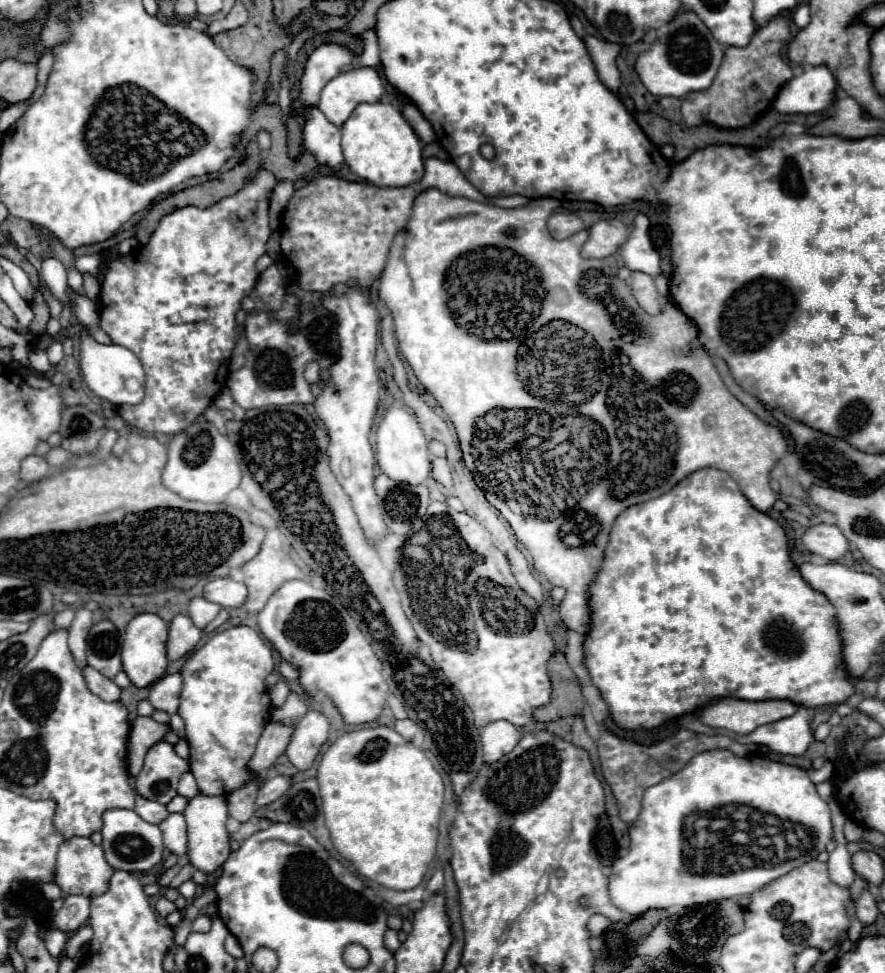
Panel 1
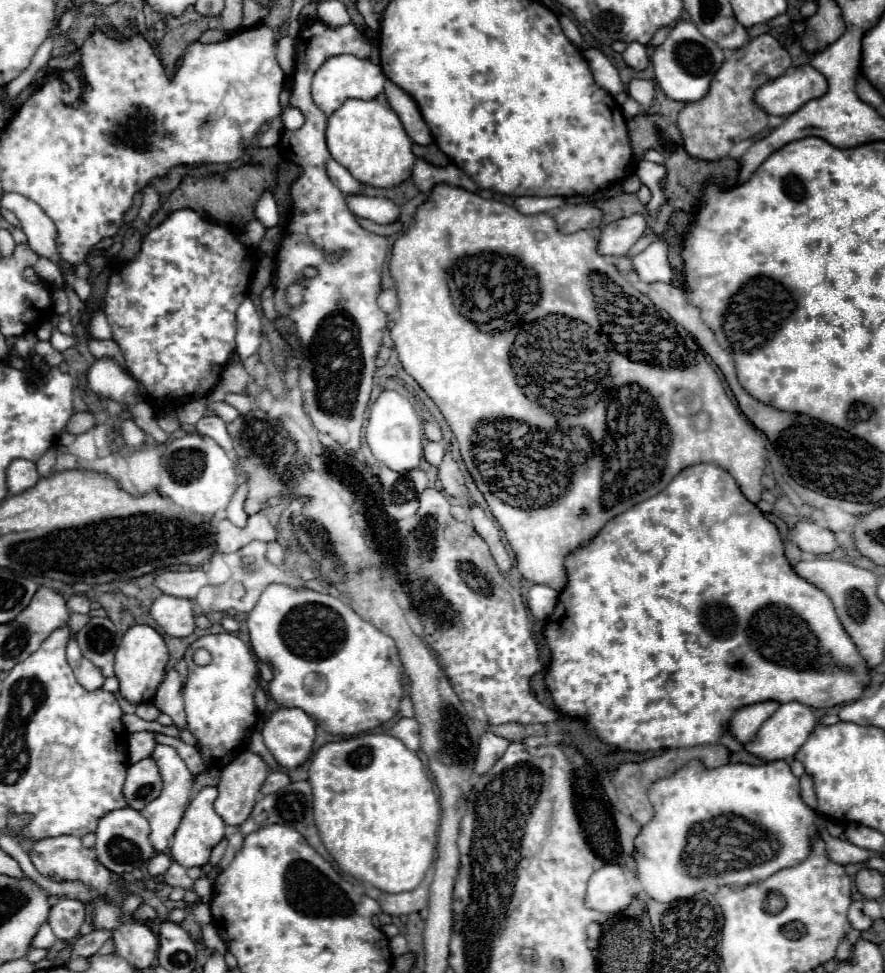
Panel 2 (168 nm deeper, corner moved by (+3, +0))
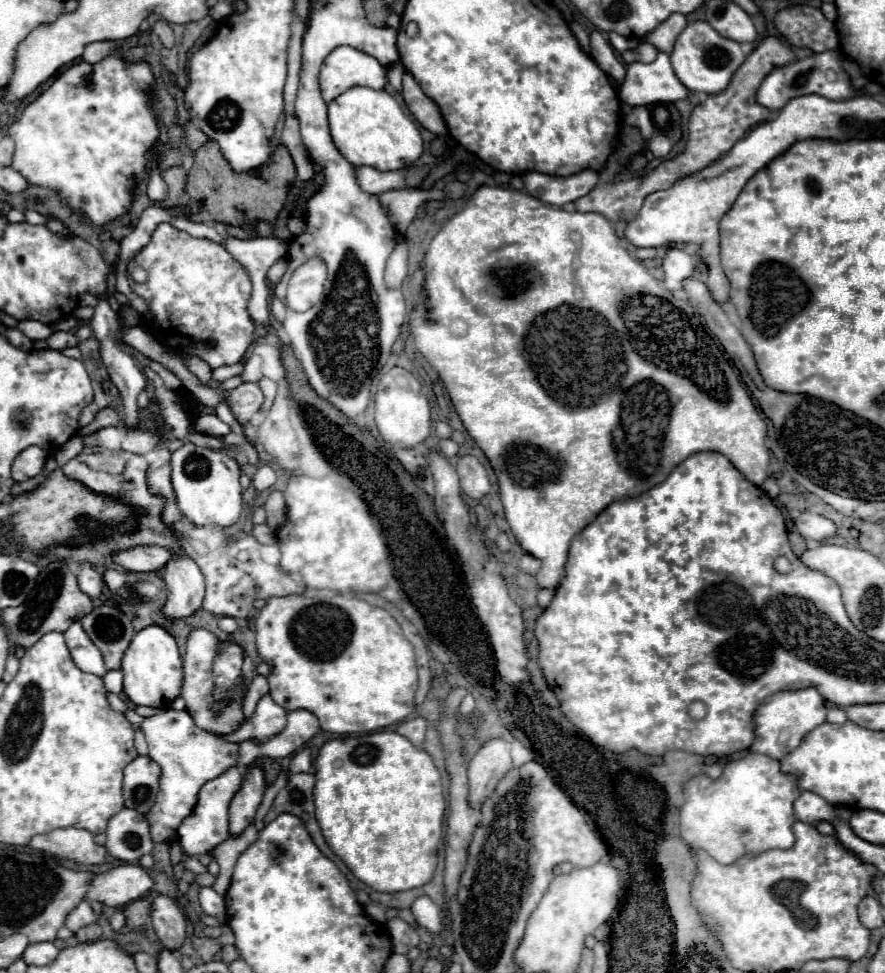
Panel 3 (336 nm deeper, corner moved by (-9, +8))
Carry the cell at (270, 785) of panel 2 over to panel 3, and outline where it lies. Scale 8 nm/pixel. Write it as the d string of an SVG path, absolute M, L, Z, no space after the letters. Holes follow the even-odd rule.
M304 747L302 751L298 751L298 753L292 757L292 761L290 761L290 771L292 771L292 773L304 773L304 771L310 769L310 765L312 765L312 751L310 751L310 747Z

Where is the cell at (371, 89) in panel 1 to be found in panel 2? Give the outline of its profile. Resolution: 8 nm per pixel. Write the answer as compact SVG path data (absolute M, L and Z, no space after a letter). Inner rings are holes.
M338 55L338 57L330 57L316 71L312 81L312 99L320 111L332 115L348 99L364 99L364 101L376 99L376 95L384 91L384 81L386 77L380 65L374 65L368 59L358 59L354 55Z

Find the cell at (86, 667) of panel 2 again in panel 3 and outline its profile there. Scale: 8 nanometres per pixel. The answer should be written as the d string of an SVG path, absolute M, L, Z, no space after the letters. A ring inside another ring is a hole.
M74 621L68 627L68 631L64 631L64 637L66 637L66 645L70 649L70 655L76 663L76 667L80 667L86 673L104 677L106 667L104 667L104 661L102 661L102 653L98 651L98 647L94 647L94 643L82 631L82 625L78 621Z

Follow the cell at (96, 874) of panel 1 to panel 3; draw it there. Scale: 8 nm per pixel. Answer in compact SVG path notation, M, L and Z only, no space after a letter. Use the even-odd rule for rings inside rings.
M58 829L46 835L34 835L30 849L50 853L60 859L72 859L84 865L104 863L106 849L94 843L94 837L84 829Z

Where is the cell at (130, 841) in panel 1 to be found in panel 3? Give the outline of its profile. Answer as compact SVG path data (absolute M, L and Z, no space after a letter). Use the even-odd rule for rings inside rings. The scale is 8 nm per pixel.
M124 807L108 821L106 851L120 861L134 863L152 851L150 825L146 815Z

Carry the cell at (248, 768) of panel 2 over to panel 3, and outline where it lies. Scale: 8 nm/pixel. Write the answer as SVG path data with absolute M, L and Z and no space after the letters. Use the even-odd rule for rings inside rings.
M260 767L248 769L240 791L234 795L230 803L230 833L240 835L254 819L256 809L264 795L264 773Z

